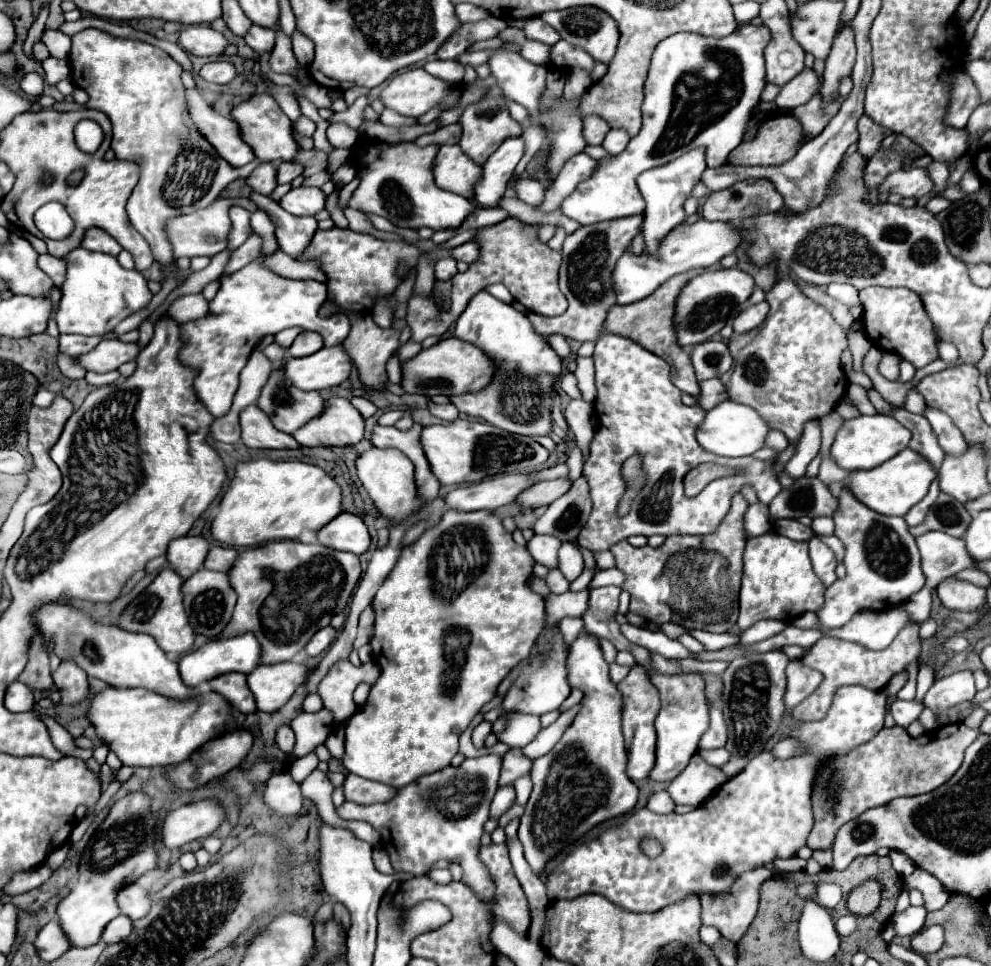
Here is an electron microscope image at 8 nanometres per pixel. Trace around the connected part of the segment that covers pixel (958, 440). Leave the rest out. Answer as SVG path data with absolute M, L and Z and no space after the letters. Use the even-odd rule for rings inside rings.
M925 407L923 411L925 419L931 423L937 439L939 439L939 445L945 453L951 453L951 455L959 455L959 453L965 453L963 445L967 445L967 441L963 439L961 431L953 425L953 421L939 409L933 409L933 407Z

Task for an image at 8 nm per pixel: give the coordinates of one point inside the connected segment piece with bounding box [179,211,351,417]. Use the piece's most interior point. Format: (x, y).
(251, 301)

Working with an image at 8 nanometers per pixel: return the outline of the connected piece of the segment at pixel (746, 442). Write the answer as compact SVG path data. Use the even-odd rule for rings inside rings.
M723 401L711 411L707 411L705 421L701 423L697 431L697 441L701 443L703 449L723 455L723 457L741 457L741 455L753 455L755 451L765 447L765 439L771 427L767 427L767 421L757 415L753 407L747 407L743 403L735 401Z

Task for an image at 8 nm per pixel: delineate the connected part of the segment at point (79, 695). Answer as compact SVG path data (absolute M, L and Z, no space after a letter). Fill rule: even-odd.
M63 661L53 673L53 681L61 691L61 705L79 705L89 691L87 673L71 661Z

